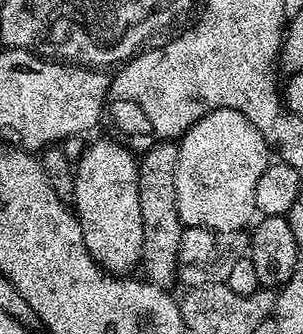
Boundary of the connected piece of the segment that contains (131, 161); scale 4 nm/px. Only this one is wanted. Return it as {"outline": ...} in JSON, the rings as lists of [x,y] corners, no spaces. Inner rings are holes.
{"outline":[[[103,138],[88,145],[75,166],[74,213],[81,224],[81,236],[89,256],[106,273],[127,276],[140,265],[143,256],[139,163],[122,141]]]}

